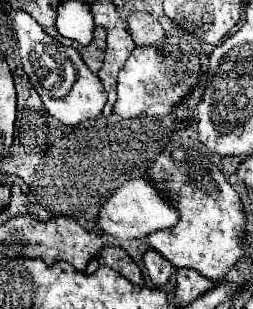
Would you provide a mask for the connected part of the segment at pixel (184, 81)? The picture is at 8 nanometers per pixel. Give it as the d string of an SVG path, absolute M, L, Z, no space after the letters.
M192 32L186 34L186 42L176 36L166 36L162 50L136 46L118 74L118 100L114 112L122 118L136 118L140 114L164 116L172 112L184 94L188 94L198 82L200 58L196 58L196 54L204 54L206 50L212 50L212 44L200 44L198 36L192 36Z

